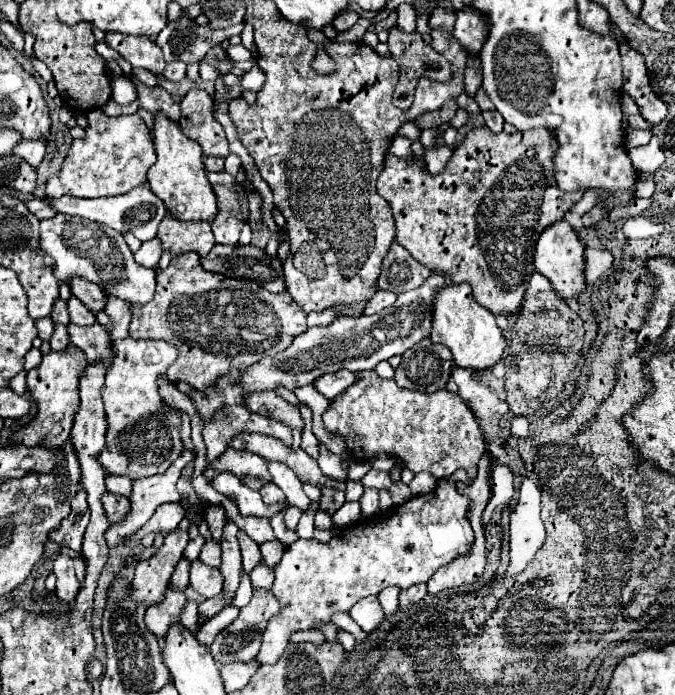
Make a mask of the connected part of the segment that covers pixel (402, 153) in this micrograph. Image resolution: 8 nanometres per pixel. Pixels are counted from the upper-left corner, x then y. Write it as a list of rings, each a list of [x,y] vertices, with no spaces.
[[[397,134],[397,136],[393,138],[389,152],[391,152],[393,156],[397,156],[397,158],[403,158],[403,160],[407,160],[407,162],[411,162],[411,160],[413,160],[411,140],[409,140],[409,138],[405,138],[405,136],[401,136],[401,134]]]

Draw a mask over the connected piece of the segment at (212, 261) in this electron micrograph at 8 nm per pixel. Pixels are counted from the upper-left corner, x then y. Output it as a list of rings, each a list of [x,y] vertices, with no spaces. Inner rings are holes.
[[[215,244],[211,252],[201,258],[203,268],[215,274],[223,274],[239,280],[253,280],[269,292],[283,292],[283,264],[281,260],[269,258],[257,246],[223,246]]]

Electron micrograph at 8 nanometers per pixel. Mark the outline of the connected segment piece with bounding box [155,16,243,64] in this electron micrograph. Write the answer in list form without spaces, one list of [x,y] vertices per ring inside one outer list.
[[[181,16],[177,22],[167,24],[159,36],[157,46],[163,50],[165,62],[185,62],[197,64],[205,58],[209,48],[243,32],[243,24],[235,24],[227,30],[213,30],[209,26],[197,26],[193,20]]]

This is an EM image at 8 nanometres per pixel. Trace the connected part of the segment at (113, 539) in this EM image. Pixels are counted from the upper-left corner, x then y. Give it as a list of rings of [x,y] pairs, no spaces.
[[[183,450],[179,458],[167,468],[167,472],[151,476],[151,478],[139,478],[133,482],[131,490],[131,512],[127,514],[127,520],[123,524],[111,524],[107,528],[107,546],[115,548],[123,536],[129,536],[137,532],[157,510],[157,506],[165,502],[179,502],[179,492],[175,488],[179,480],[181,468],[195,458],[193,452]]]

